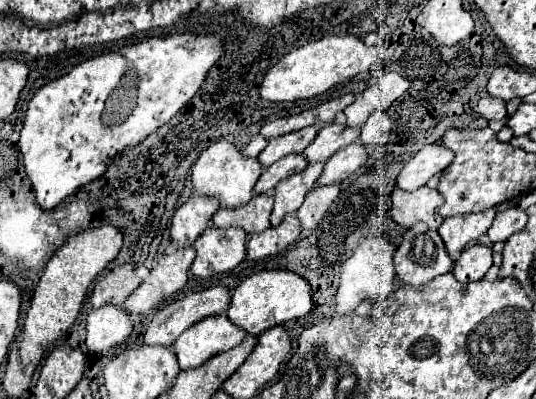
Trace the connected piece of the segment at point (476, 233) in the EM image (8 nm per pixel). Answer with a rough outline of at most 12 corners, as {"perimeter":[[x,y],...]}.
{"perimeter":[[486,212],[450,216],[438,228],[452,258],[494,222]]}

